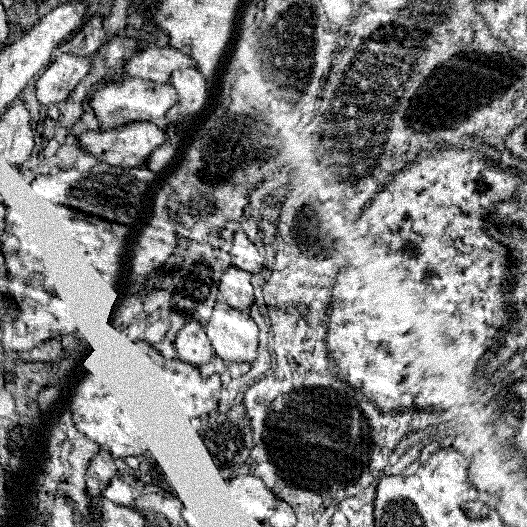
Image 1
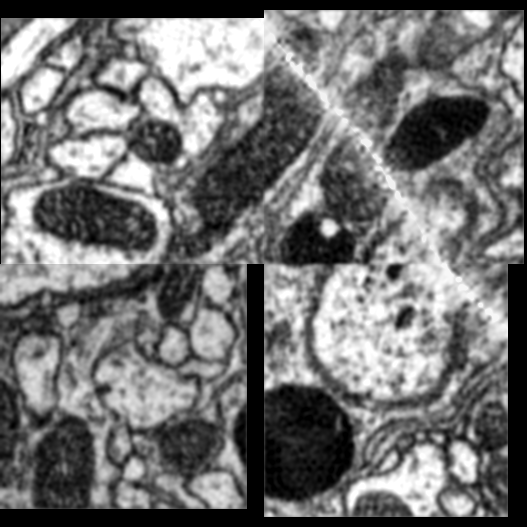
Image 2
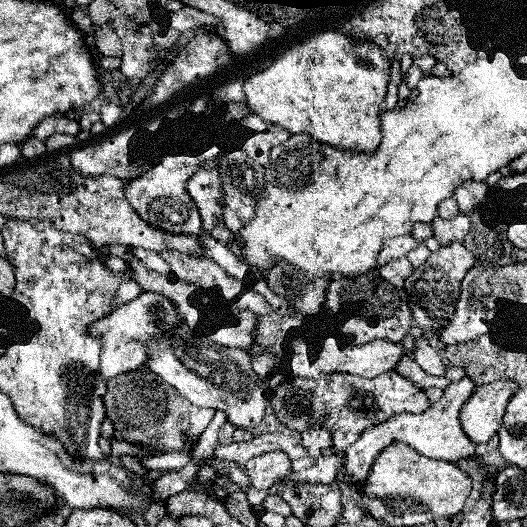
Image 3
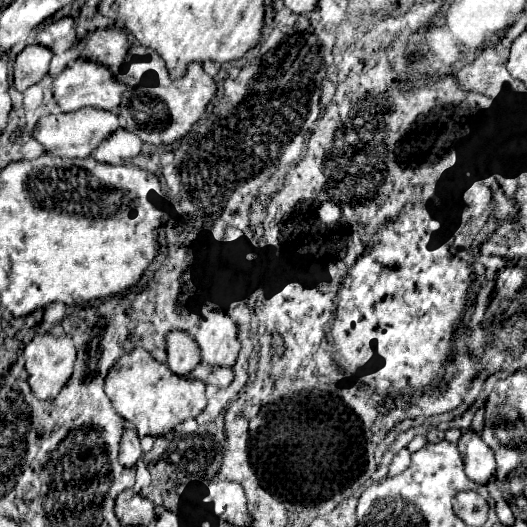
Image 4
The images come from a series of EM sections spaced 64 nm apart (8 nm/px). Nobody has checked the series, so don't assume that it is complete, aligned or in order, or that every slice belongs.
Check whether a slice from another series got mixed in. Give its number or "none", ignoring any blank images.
3

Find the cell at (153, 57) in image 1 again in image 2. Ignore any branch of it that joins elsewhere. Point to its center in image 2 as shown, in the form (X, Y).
(118, 74)

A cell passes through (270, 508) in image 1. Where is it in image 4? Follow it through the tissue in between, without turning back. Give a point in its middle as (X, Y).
(226, 500)

